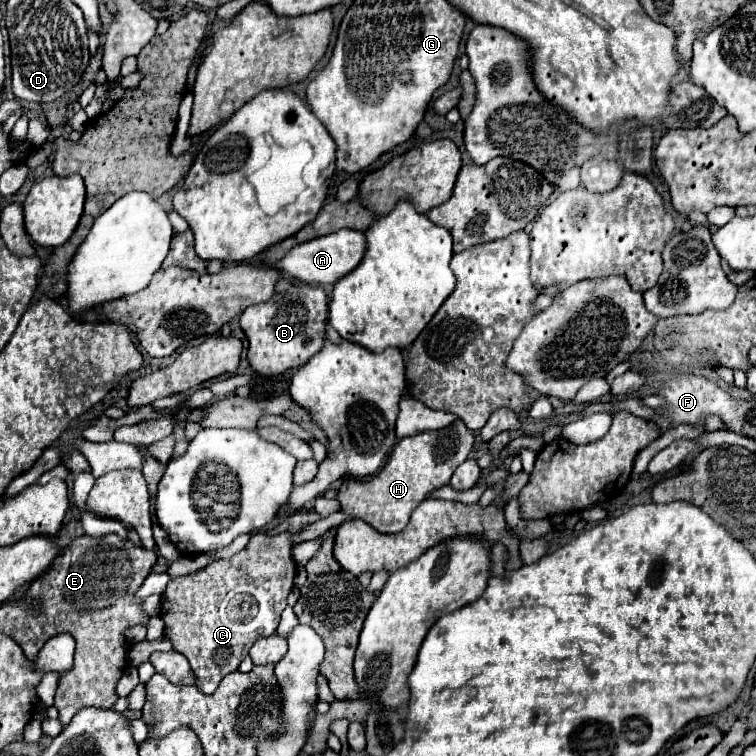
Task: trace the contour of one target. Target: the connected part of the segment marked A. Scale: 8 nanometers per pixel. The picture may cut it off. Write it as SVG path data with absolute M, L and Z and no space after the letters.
M346 228L346 230L338 230L332 234L296 244L282 260L272 264L272 268L276 268L288 280L296 280L296 282L304 282L304 284L334 284L358 266L364 250L366 250L364 234L358 230Z

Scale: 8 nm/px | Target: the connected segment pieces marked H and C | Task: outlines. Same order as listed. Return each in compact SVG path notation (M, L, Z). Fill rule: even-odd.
M458 418L454 424L442 430L430 430L416 436L408 436L396 442L386 466L370 478L346 478L338 488L340 508L354 518L360 518L374 526L378 532L394 534L402 532L410 520L414 508L434 490L450 482L452 472L466 460L474 446L474 434Z
M300 508L294 514L290 514L290 528L286 532L274 536L266 532L256 532L252 534L248 546L238 554L234 554L232 558L214 560L206 568L194 574L178 576L168 582L168 588L162 594L162 612L160 612L160 618L164 620L164 636L172 640L174 650L178 650L188 658L192 672L196 676L196 686L204 694L212 694L226 674L238 670L242 658L248 654L254 640L276 632L280 614L286 608L286 598L294 588L296 562L292 550L296 542L292 538L306 530L306 526L312 522L312 514L314 512Z

